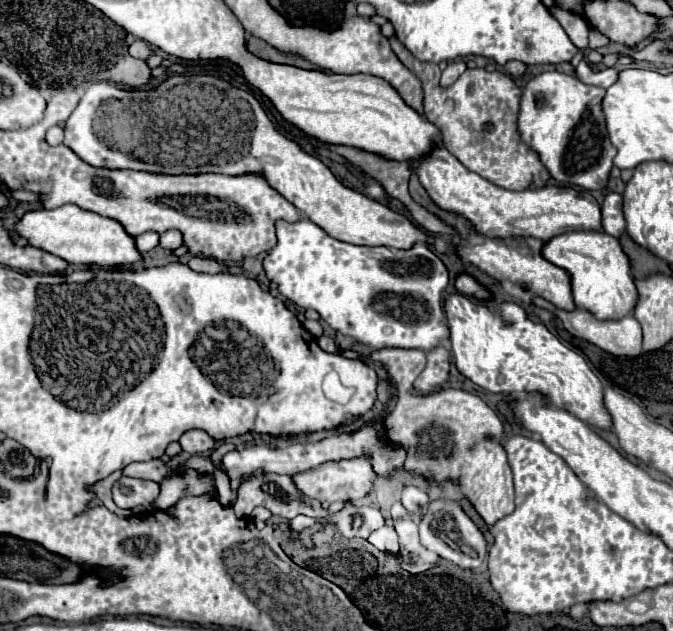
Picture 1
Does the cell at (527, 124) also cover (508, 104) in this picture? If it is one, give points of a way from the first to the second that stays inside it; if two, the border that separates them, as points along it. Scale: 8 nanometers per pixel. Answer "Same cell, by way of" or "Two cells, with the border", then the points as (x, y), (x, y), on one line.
Two cells, with the border (522, 85), (523, 92), (518, 116), (518, 130), (522, 140), (534, 152), (538, 153), (542, 164), (547, 169)

